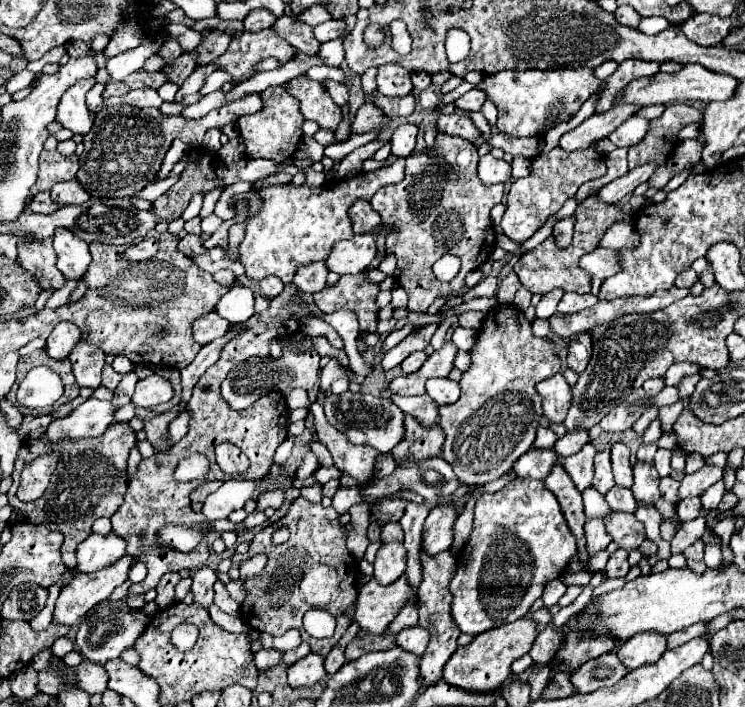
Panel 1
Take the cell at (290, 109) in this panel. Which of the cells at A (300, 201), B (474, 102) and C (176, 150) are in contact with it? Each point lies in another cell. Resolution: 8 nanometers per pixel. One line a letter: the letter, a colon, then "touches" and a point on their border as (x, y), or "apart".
A: apart
B: apart
C: apart

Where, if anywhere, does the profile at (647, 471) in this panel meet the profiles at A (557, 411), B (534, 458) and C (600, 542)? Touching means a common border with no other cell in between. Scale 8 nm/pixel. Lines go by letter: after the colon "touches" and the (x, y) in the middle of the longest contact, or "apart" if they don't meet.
A: apart
B: apart
C: apart

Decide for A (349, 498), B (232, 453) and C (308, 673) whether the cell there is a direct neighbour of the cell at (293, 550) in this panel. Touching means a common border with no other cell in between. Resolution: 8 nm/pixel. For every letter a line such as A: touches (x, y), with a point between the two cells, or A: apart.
A: touches (335, 509)
B: apart
C: touches (317, 653)

